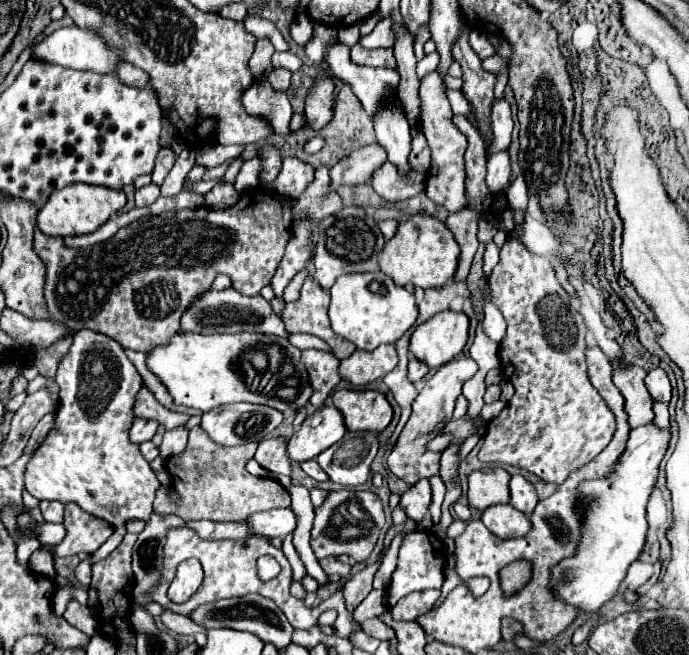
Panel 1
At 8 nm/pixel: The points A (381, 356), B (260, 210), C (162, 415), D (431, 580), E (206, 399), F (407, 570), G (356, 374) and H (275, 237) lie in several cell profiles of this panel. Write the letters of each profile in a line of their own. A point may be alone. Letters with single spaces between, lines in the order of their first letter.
A G
B H
C
D F
E

